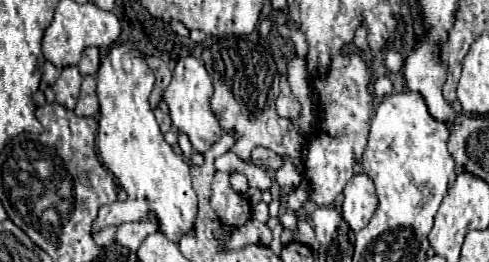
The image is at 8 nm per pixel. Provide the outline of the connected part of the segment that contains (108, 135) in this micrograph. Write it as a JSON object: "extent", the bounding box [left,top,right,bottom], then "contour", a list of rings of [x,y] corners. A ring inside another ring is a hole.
{"extent":[93,43,197,245],"contour":[[[133,43],[113,45],[101,61],[97,73],[97,97],[101,103],[97,149],[103,165],[117,177],[127,193],[127,201],[101,207],[93,233],[107,225],[155,219],[155,223],[159,223],[159,231],[179,245],[181,237],[195,227],[197,195],[191,185],[187,161],[165,143],[149,107],[153,83],[153,71],[139,57]]]}

